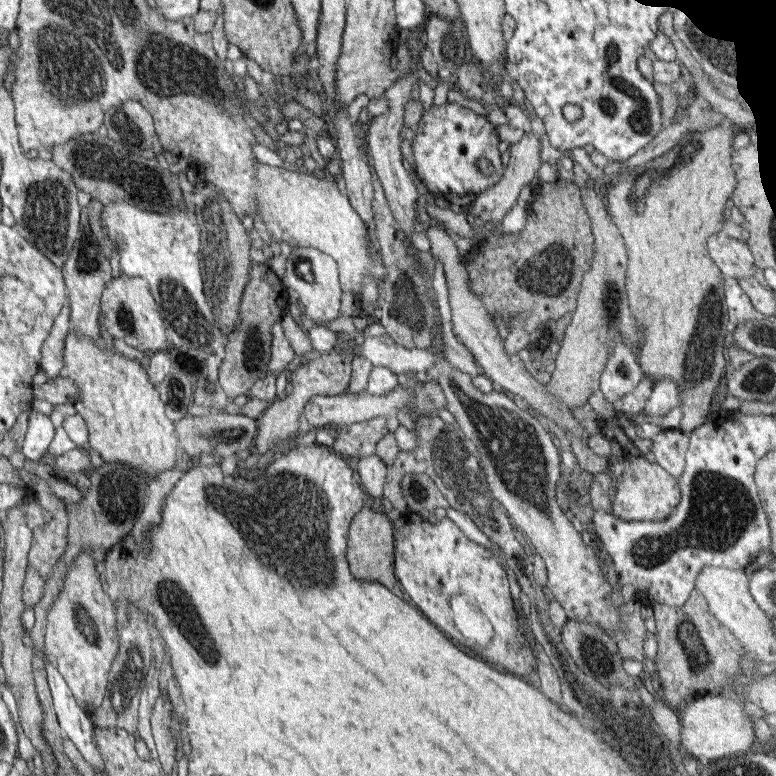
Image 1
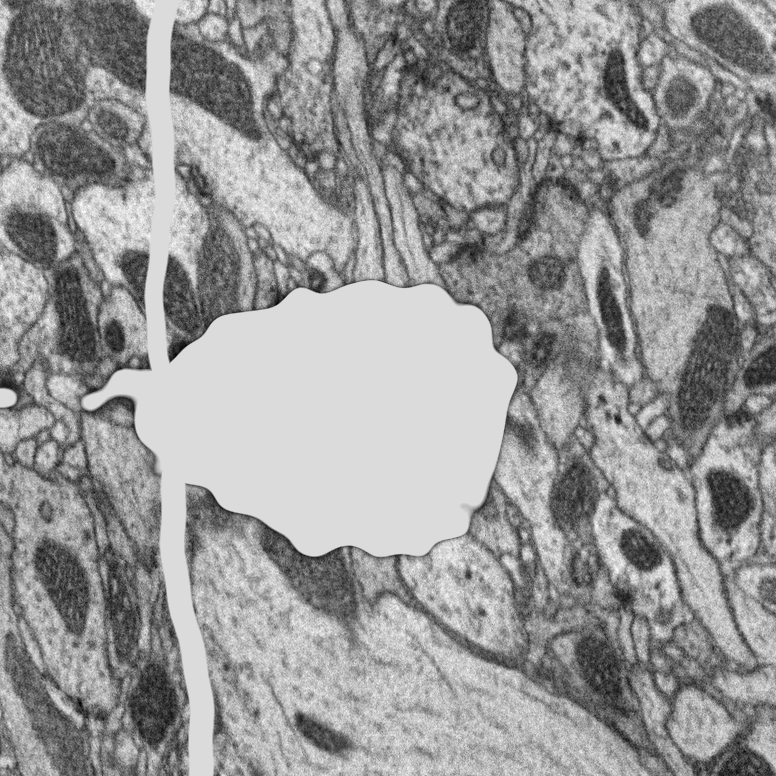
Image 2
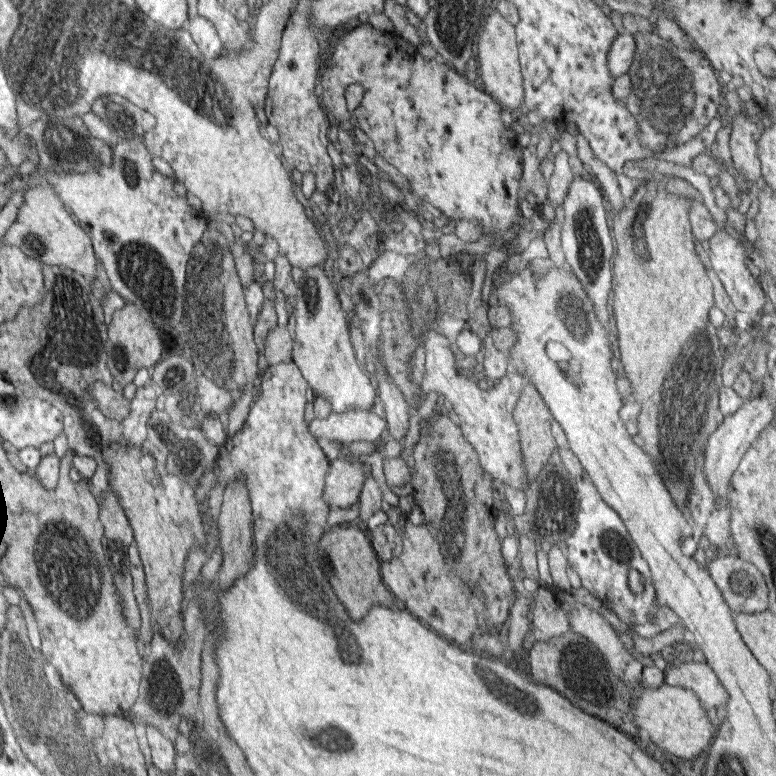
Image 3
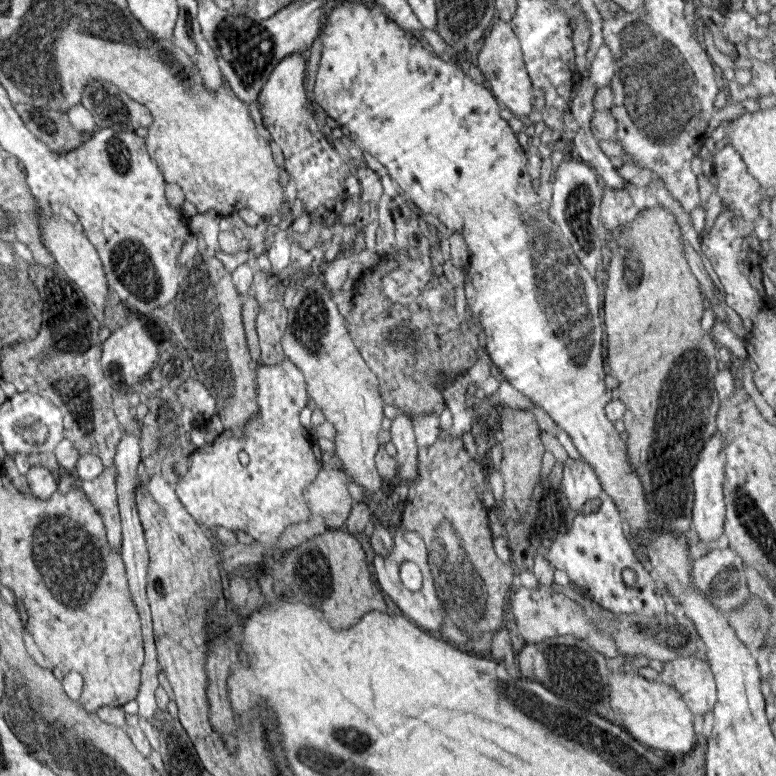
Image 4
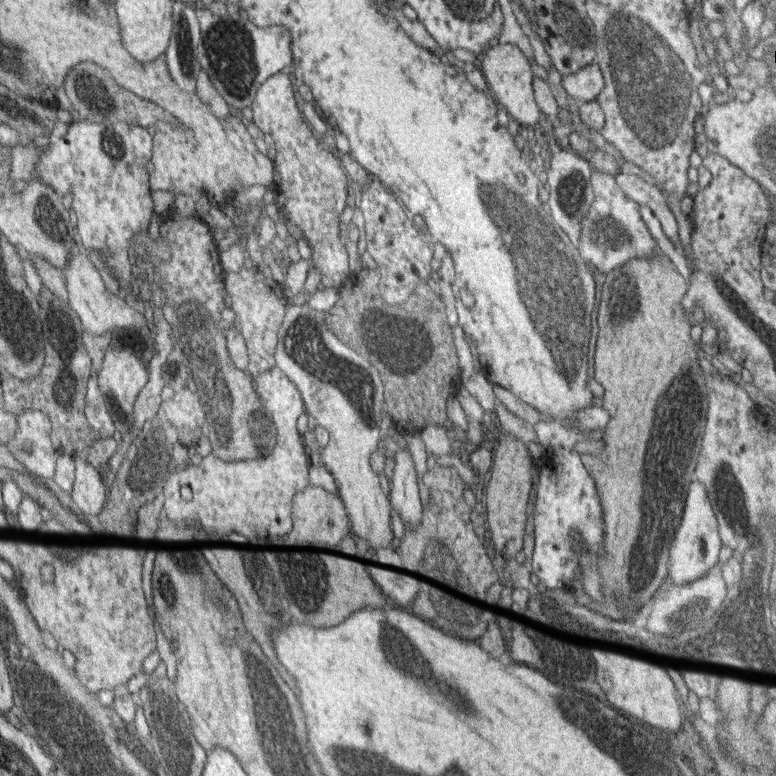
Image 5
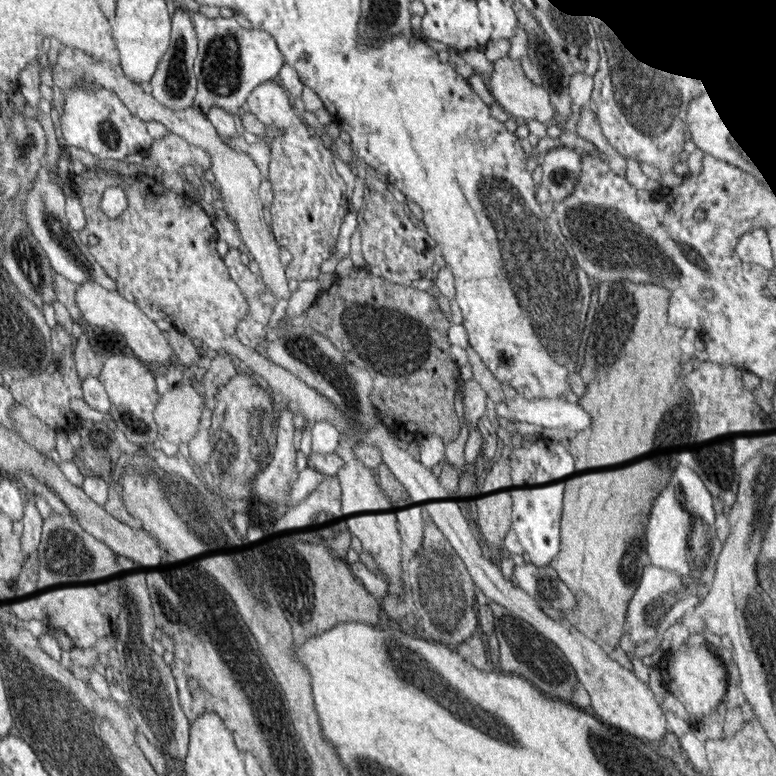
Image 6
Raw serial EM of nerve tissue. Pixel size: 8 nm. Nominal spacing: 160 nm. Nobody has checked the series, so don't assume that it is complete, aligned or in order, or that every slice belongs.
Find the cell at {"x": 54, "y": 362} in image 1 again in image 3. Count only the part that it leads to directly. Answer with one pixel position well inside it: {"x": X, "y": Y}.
{"x": 56, "y": 556}

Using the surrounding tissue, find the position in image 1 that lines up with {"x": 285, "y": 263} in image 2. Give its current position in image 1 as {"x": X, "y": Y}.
{"x": 277, "y": 263}

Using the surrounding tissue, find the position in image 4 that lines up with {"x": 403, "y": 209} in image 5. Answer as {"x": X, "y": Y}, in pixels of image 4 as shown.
{"x": 404, "y": 203}

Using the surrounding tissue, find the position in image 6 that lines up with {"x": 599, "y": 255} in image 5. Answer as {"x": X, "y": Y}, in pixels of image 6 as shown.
{"x": 601, "y": 256}

